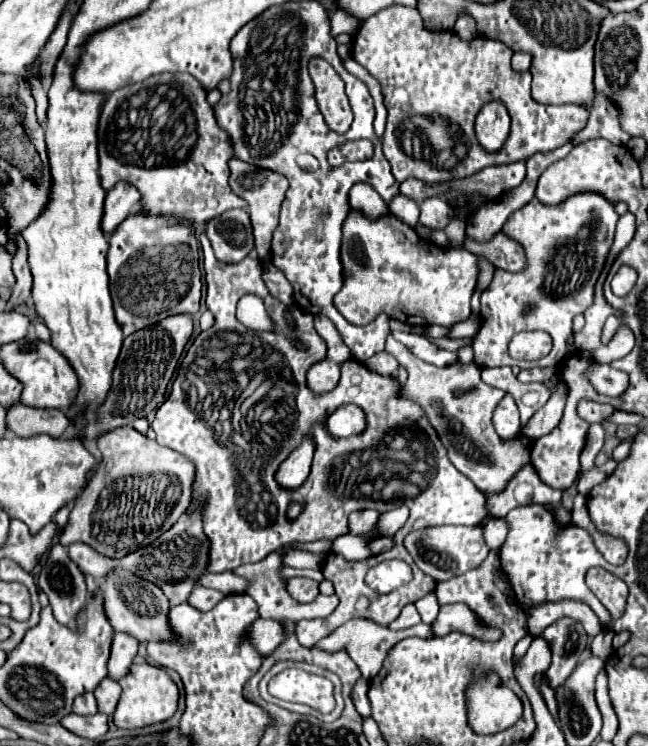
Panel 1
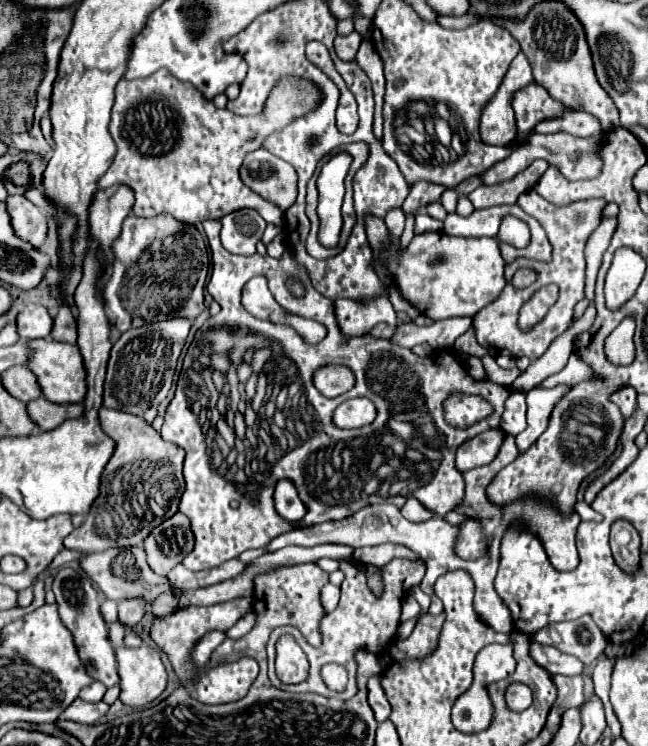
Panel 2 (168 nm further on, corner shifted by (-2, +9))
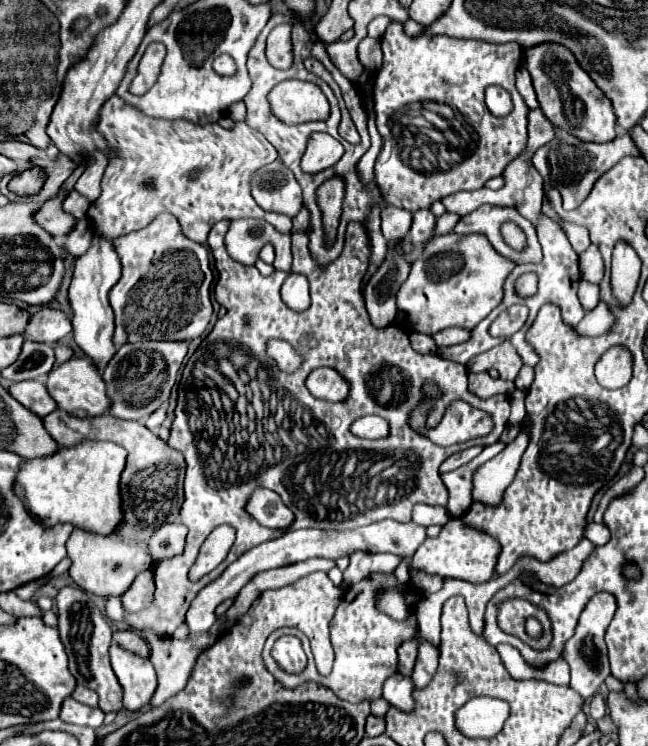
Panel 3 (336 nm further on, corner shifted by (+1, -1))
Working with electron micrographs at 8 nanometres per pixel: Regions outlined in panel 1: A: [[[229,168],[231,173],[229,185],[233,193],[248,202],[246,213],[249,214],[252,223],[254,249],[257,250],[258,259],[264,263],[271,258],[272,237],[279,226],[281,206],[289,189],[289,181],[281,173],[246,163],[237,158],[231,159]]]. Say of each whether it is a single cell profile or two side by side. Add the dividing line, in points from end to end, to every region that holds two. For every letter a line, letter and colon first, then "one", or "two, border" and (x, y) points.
A: one

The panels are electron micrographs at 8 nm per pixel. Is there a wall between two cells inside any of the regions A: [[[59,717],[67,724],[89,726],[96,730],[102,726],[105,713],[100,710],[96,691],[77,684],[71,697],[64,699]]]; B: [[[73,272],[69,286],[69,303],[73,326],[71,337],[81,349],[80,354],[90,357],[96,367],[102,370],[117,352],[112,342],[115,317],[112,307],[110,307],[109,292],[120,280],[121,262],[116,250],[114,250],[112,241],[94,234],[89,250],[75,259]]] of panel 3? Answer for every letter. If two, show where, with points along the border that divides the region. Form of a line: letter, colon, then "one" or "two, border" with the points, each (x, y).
A: two, border (71, 697), (90, 706), (98, 707)
B: one

